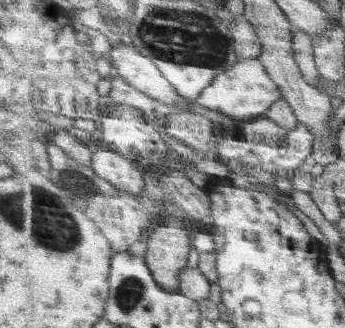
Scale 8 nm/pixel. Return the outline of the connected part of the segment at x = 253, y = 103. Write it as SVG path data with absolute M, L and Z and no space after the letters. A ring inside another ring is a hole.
M260 59L239 60L233 69L220 74L216 82L209 86L208 90L198 99L199 105L220 111L235 120L244 123L259 116L265 116L275 103L285 99L276 79L269 74L267 68Z

